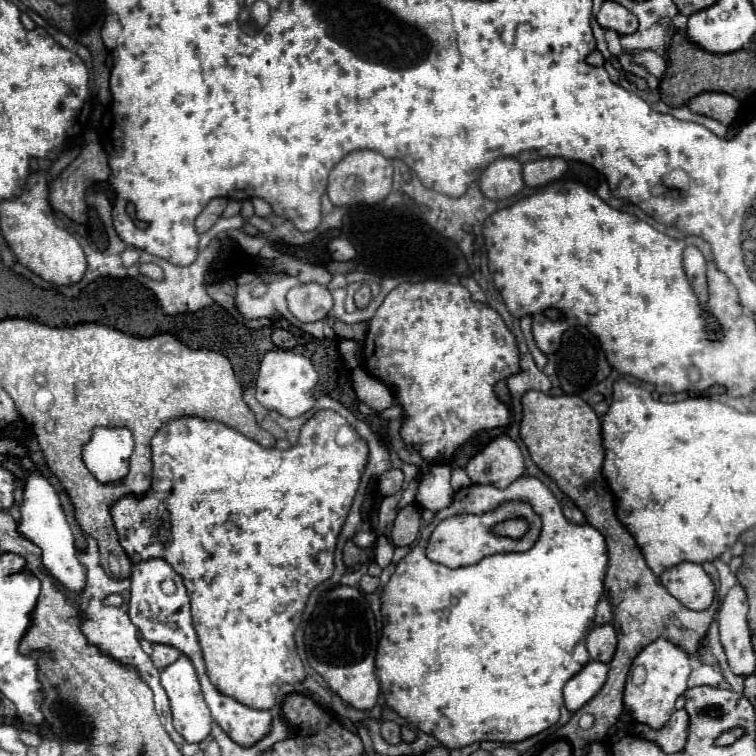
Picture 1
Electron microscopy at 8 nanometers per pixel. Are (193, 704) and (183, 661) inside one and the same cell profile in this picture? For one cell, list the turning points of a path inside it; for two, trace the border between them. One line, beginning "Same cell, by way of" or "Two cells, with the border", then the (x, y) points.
Same cell, by way of (184, 683)

